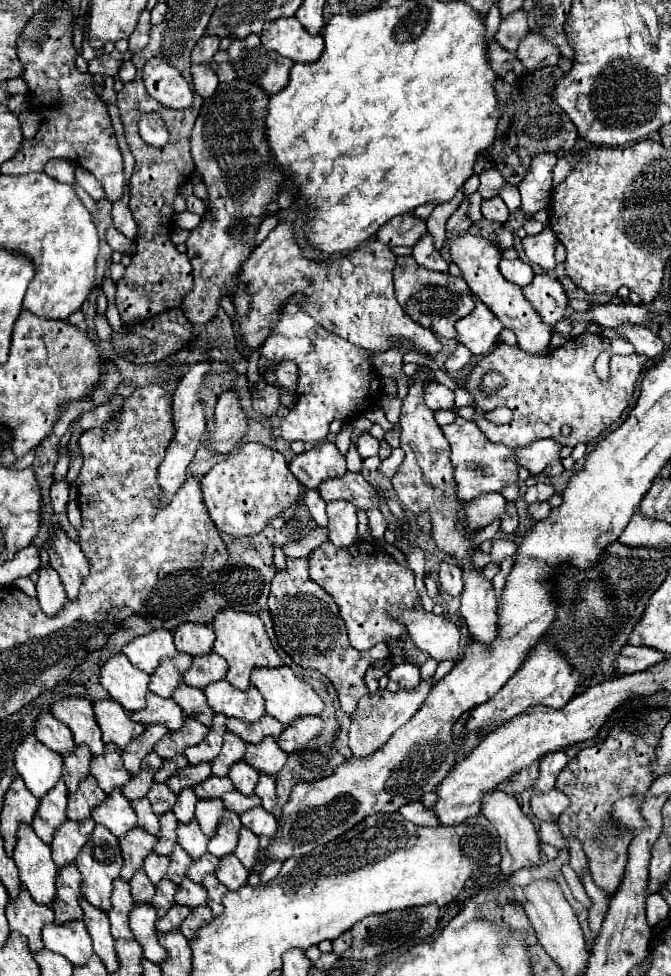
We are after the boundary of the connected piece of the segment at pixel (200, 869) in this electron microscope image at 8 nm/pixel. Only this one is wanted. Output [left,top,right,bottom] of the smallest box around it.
[186,852,218,882]

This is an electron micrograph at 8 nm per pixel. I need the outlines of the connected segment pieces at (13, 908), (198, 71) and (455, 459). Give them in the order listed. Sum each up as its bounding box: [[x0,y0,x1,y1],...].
[[6,886,54,952],[192,64,218,98],[442,418,518,500]]

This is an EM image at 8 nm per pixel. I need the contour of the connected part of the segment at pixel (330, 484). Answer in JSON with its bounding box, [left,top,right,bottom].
[318,472,378,510]

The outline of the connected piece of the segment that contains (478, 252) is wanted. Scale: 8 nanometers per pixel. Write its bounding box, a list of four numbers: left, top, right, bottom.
[450,234,552,354]

